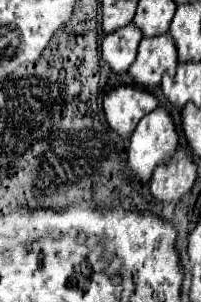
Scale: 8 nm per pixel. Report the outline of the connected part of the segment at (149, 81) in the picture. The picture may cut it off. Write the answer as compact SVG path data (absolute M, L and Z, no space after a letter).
M169 34L161 38L143 38L139 44L137 60L129 68L133 84L143 88L155 88L161 84L163 74L175 74L177 48Z

